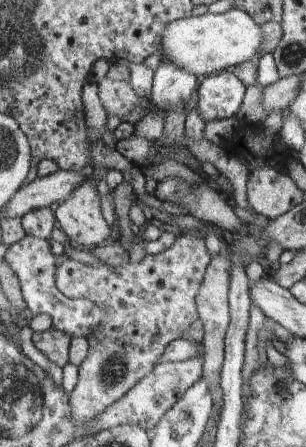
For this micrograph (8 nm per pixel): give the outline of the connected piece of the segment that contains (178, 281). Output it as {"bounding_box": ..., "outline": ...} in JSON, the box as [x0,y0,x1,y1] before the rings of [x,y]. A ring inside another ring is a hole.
{"bounding_box":[56,232,212,425],"outline":[[[184,232],[163,253],[147,255],[138,264],[113,268],[103,262],[87,265],[68,259],[57,267],[56,286],[63,295],[93,299],[107,310],[102,326],[88,338],[89,354],[79,367],[78,383],[69,394],[72,422],[75,425],[87,425],[123,399],[155,370],[159,358],[176,339],[180,339],[183,330],[199,319],[196,299],[211,263],[212,257],[205,248],[205,240],[198,238],[195,232]]]}

